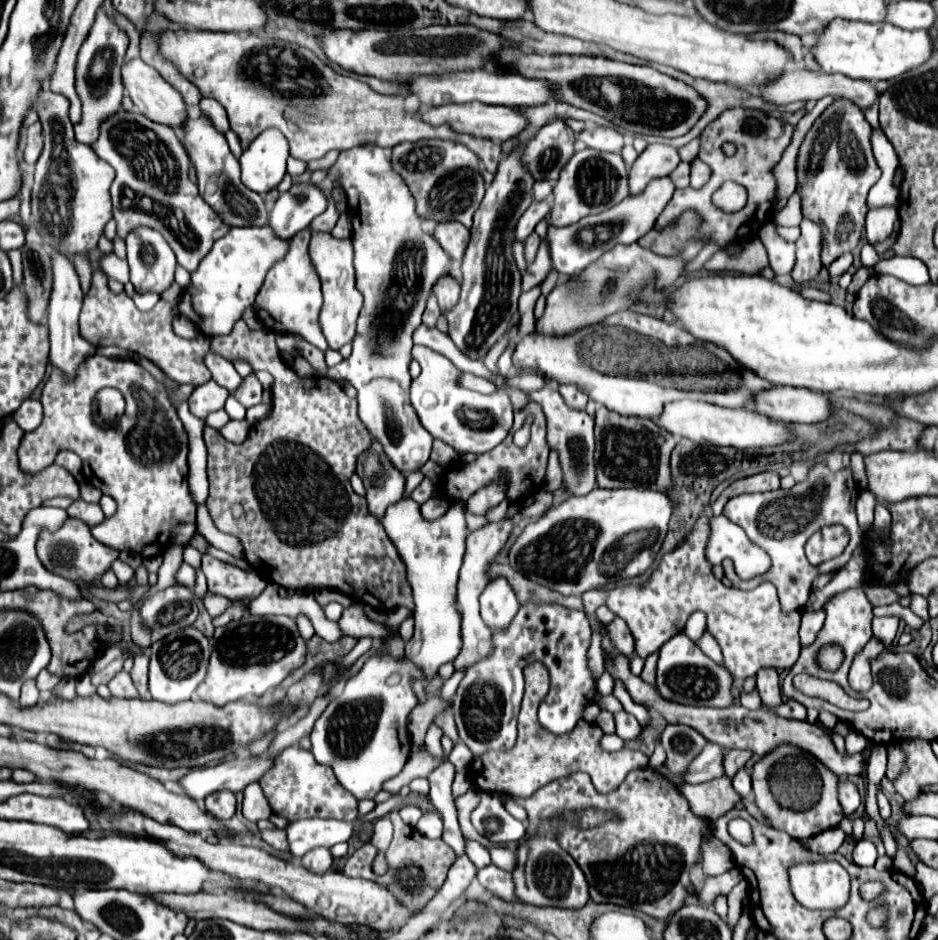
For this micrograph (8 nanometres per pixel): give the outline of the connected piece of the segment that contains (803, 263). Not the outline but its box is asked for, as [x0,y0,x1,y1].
[791,218,823,284]

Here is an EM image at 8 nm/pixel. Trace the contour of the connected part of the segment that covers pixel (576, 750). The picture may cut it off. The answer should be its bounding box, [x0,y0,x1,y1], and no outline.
[469,662,649,798]

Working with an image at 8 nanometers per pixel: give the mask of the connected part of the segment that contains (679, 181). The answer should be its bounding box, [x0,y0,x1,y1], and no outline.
[669,162,689,188]

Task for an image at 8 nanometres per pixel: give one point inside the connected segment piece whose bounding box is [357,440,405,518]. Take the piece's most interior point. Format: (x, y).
(384, 484)

